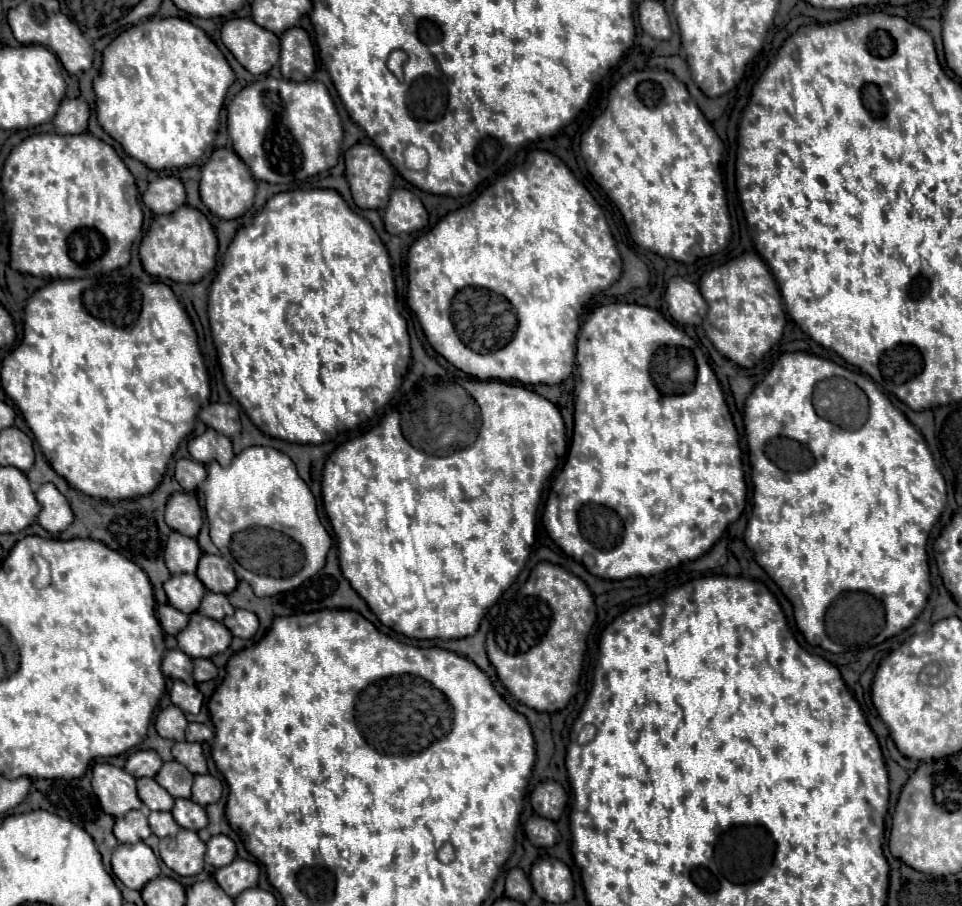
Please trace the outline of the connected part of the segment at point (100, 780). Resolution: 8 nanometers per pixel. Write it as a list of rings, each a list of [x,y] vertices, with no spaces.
[[[94,764],[92,790],[102,810],[112,818],[122,818],[128,810],[142,808],[142,800],[136,792],[136,778],[124,768],[112,764]]]

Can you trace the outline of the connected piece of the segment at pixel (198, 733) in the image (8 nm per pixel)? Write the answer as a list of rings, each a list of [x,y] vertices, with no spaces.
[[[190,722],[186,728],[186,740],[188,742],[210,742],[214,738],[214,732],[210,726],[206,724],[198,724],[198,722]]]

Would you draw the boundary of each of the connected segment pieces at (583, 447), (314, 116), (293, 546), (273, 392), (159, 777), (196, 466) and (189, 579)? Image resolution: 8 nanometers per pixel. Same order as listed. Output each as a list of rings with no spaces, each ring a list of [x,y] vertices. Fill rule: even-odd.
[[[610,302],[594,308],[594,312],[584,322],[578,334],[576,362],[579,378],[574,389],[574,436],[569,445],[566,463],[561,473],[554,479],[555,486],[551,488],[546,508],[544,508],[542,520],[548,535],[562,552],[582,562],[590,574],[600,578],[610,578],[610,580],[622,580],[628,576],[652,576],[668,568],[674,568],[684,560],[696,560],[708,548],[714,546],[714,542],[721,538],[730,522],[738,520],[746,500],[746,484],[742,474],[738,434],[730,418],[718,378],[712,372],[706,356],[684,330],[668,322],[658,310],[640,306],[640,304]],[[652,374],[660,374],[660,388],[656,386]]]
[[[262,76],[254,84],[242,88],[236,94],[236,98],[228,104],[228,134],[238,156],[254,172],[254,178],[270,184],[290,184],[336,166],[342,144],[342,124],[338,110],[326,86],[318,80],[292,82]]]
[[[250,446],[236,454],[226,468],[210,462],[204,494],[212,542],[230,562],[238,580],[246,580],[256,596],[276,596],[298,588],[324,568],[332,538],[320,524],[310,488],[284,452]]]
[[[290,190],[272,196],[266,202],[264,210],[254,218],[254,222],[236,232],[224,256],[222,270],[218,272],[218,282],[214,278],[210,286],[208,318],[210,318],[212,338],[218,350],[218,360],[228,392],[240,402],[240,406],[246,410],[250,420],[264,434],[288,442],[322,444],[326,440],[332,440],[342,430],[356,428],[358,424],[370,420],[378,408],[390,402],[392,394],[396,392],[404,374],[408,372],[410,338],[408,338],[407,321],[412,323],[413,321],[407,304],[405,304],[405,311],[401,311],[399,302],[404,298],[398,296],[400,294],[396,293],[395,278],[392,276],[392,266],[386,246],[382,244],[380,236],[374,232],[372,224],[366,218],[358,216],[354,210],[350,210],[350,206],[336,190]]]
[[[176,760],[164,762],[160,772],[156,774],[156,782],[168,790],[174,798],[190,798],[190,788],[192,788],[192,772],[178,764]]]
[[[180,458],[176,462],[176,480],[186,492],[196,492],[206,478],[206,466],[196,460]]]
[[[186,574],[170,576],[164,582],[164,590],[166,590],[168,602],[186,614],[192,614],[198,610],[200,600],[206,592],[206,588],[198,580],[198,576],[186,576]]]

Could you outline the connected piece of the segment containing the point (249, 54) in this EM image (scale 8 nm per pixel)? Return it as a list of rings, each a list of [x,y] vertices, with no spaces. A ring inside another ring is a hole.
[[[232,18],[222,26],[222,42],[252,74],[264,74],[278,64],[280,38],[258,28],[252,18]]]

